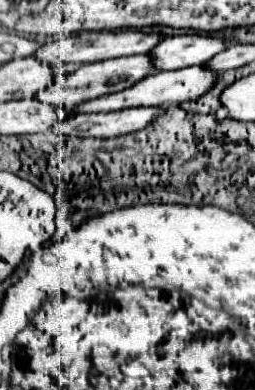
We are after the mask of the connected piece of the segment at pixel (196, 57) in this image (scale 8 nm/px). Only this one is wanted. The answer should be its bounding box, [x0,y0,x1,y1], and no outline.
[152,35,230,71]

